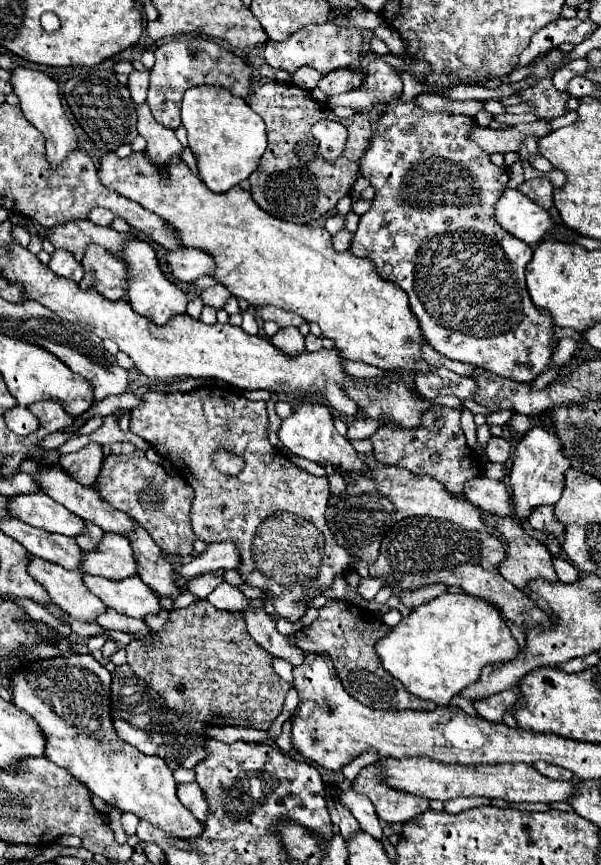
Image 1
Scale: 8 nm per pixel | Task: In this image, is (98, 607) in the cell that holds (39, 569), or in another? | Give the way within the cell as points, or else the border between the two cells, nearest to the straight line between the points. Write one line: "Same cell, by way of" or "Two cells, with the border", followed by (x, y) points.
Same cell, by way of (52, 581)

